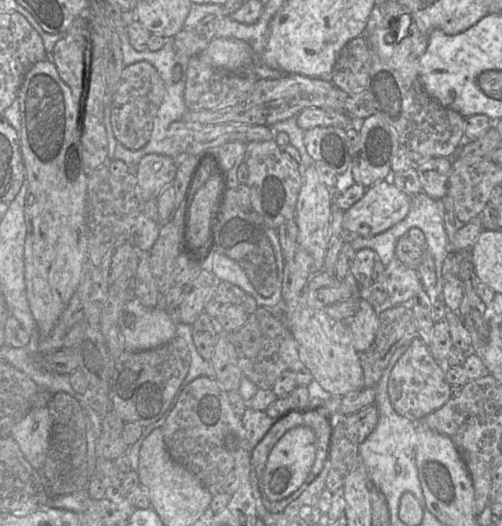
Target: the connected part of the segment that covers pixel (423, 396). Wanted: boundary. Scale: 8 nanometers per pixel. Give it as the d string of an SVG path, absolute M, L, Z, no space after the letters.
M415 337L391 370L388 394L395 411L412 421L441 408L451 397L450 384L445 376L445 367L432 356L419 337Z

